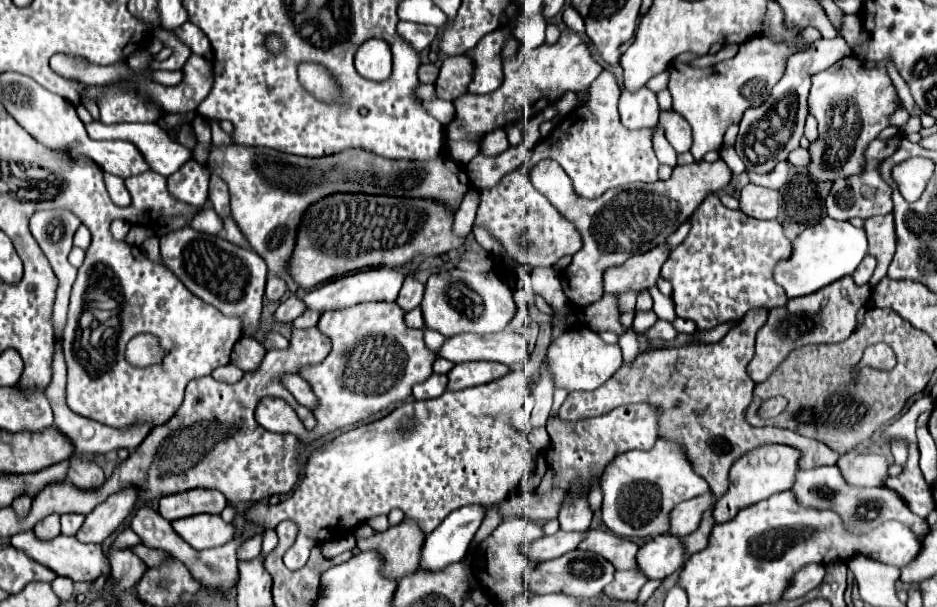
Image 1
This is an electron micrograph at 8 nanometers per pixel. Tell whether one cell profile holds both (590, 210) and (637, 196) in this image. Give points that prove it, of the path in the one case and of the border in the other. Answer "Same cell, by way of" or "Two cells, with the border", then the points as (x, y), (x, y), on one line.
Same cell, by way of (610, 204)

